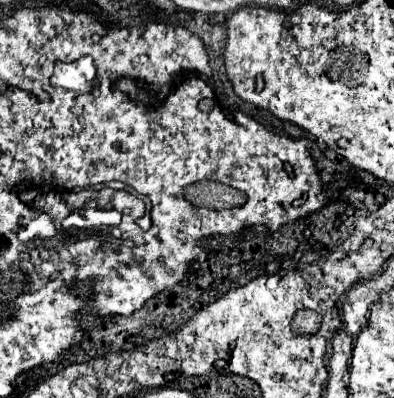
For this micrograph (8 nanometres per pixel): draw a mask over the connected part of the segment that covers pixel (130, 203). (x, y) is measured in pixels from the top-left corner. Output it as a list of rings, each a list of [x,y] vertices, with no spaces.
[[[124,190],[114,191],[110,202],[119,212],[123,212],[124,209],[145,209],[143,200]]]

